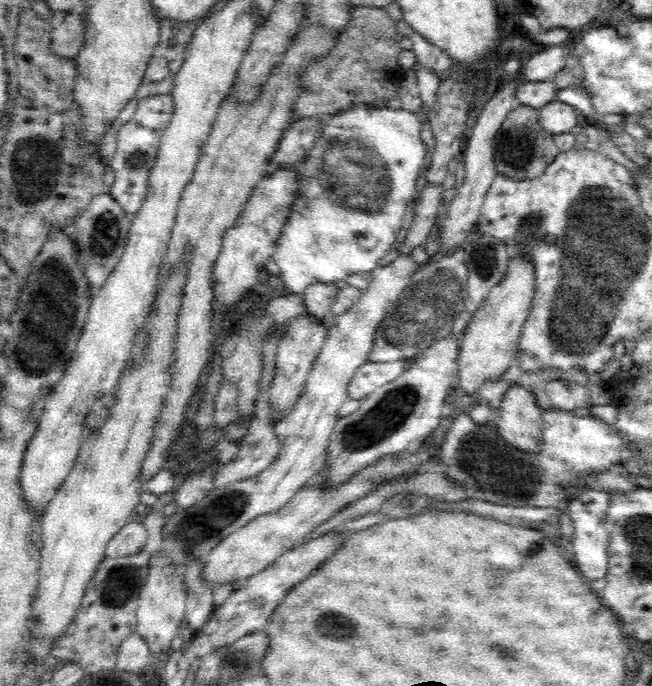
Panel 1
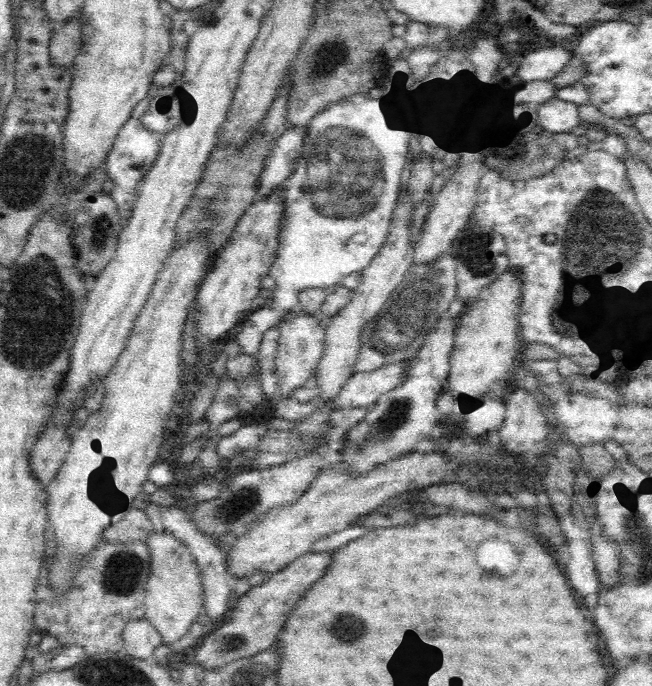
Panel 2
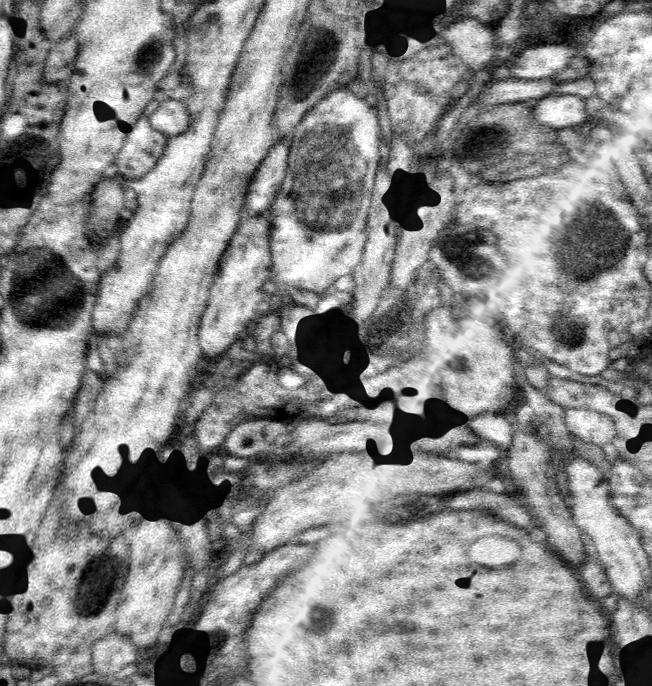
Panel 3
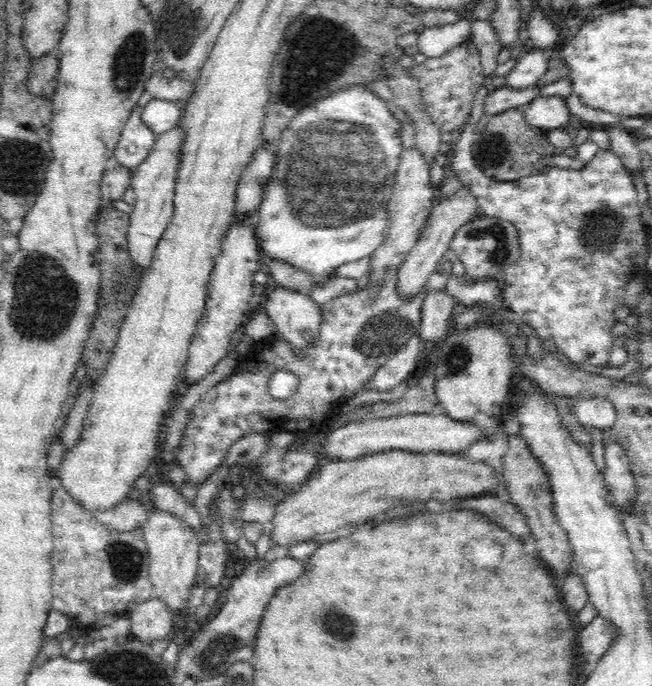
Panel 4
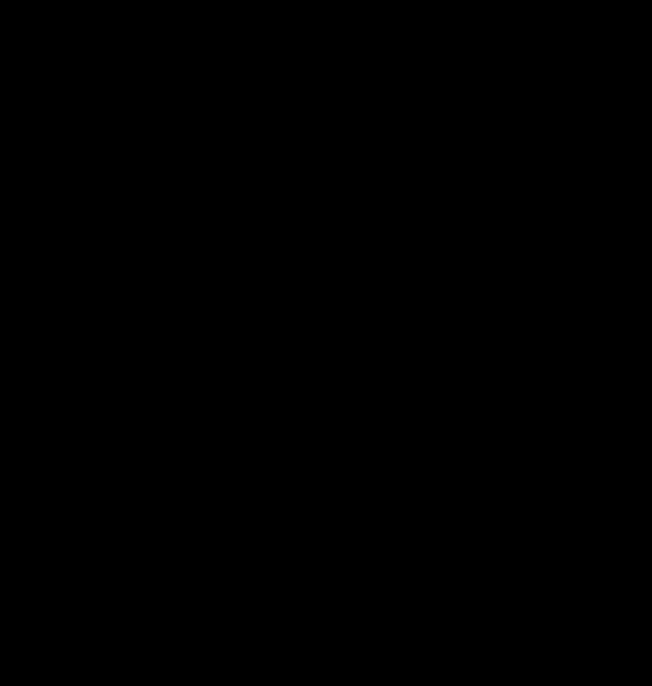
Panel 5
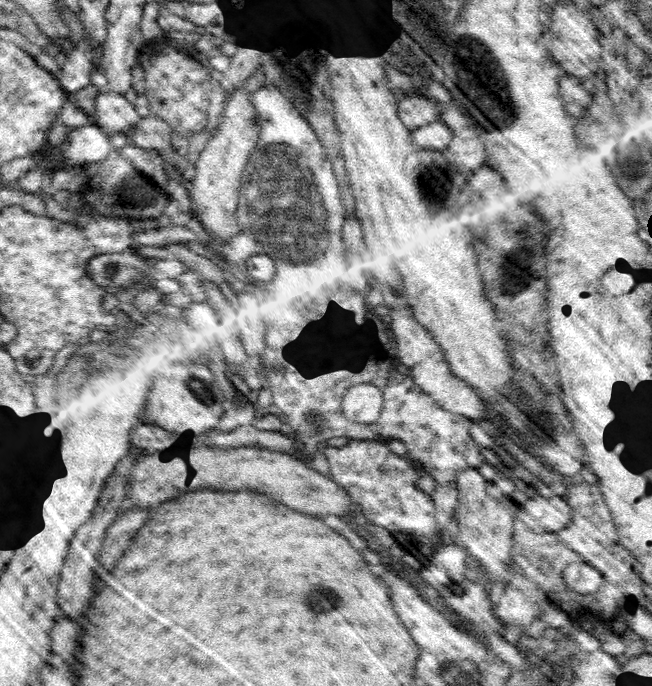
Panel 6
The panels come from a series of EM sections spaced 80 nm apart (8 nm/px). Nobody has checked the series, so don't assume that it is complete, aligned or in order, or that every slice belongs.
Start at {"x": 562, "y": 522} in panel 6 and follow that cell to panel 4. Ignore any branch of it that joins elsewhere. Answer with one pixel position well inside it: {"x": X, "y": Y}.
{"x": 131, "y": 515}

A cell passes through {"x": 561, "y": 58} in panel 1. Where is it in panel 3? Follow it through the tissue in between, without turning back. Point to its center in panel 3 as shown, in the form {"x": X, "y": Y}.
{"x": 543, "y": 61}

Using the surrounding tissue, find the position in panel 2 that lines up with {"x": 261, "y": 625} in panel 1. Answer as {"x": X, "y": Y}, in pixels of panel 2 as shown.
{"x": 284, "y": 633}

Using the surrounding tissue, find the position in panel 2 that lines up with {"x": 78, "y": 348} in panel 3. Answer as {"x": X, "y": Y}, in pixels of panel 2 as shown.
{"x": 61, "y": 380}

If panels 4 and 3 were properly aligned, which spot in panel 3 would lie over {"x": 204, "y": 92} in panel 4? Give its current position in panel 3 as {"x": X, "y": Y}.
{"x": 225, "y": 99}

